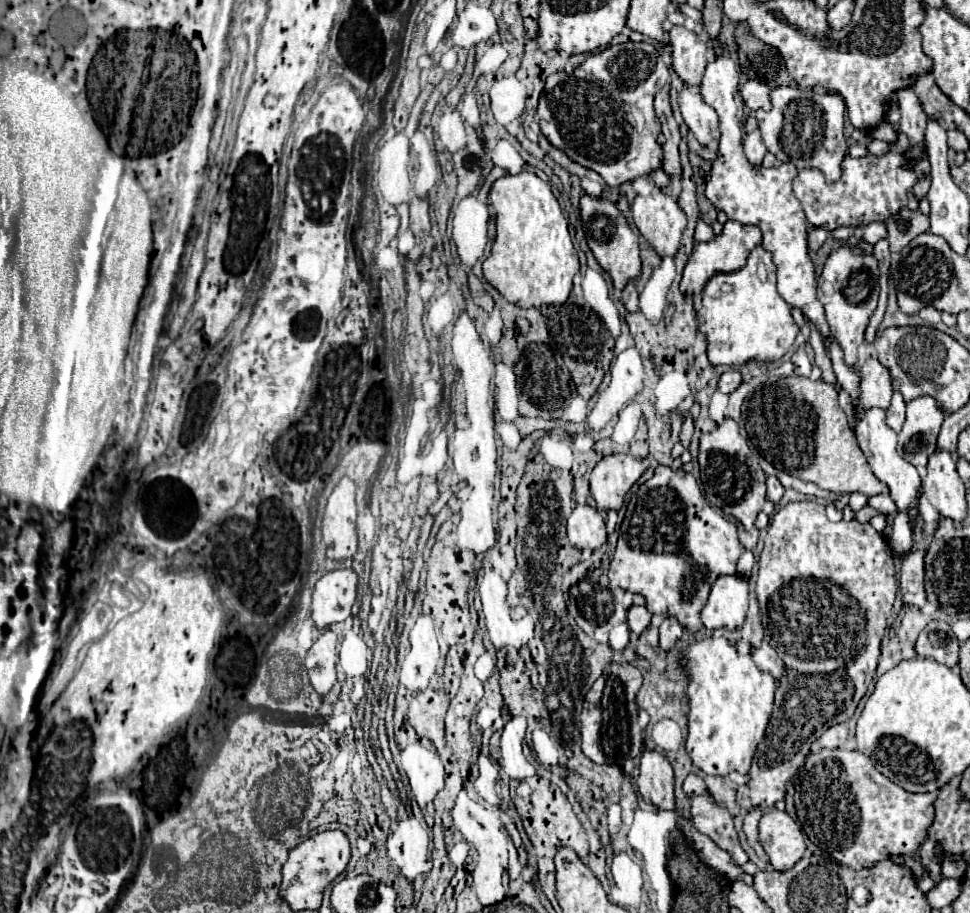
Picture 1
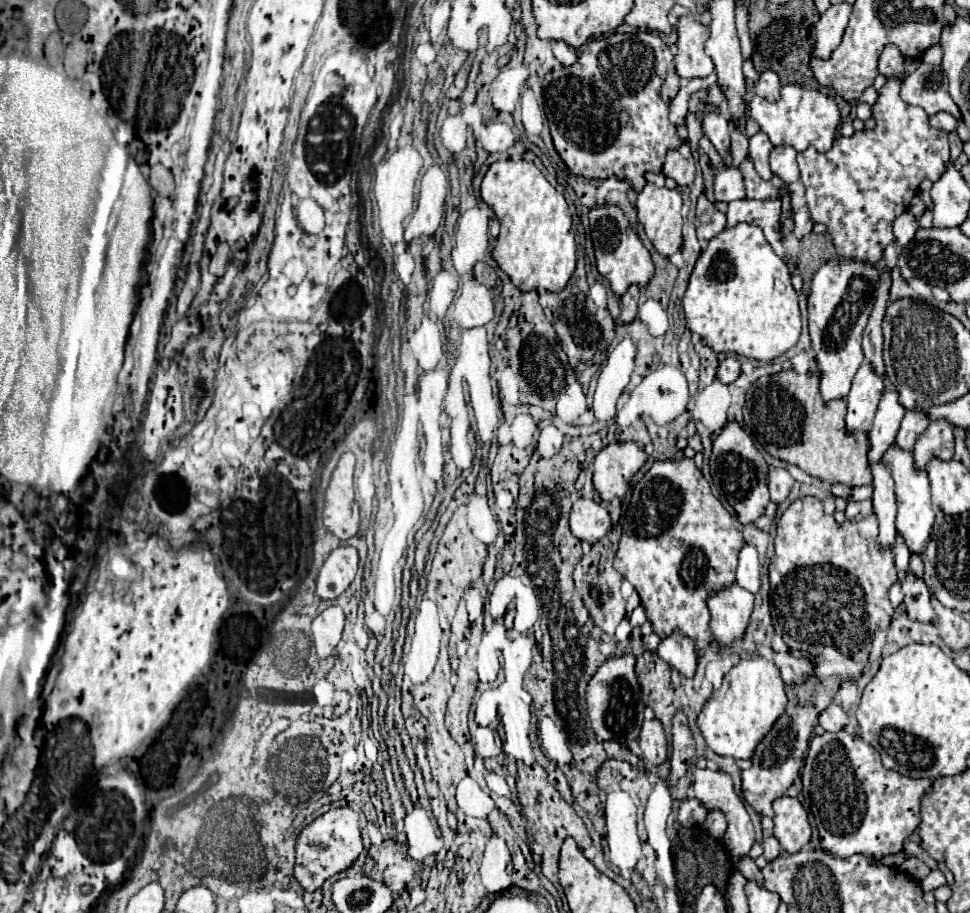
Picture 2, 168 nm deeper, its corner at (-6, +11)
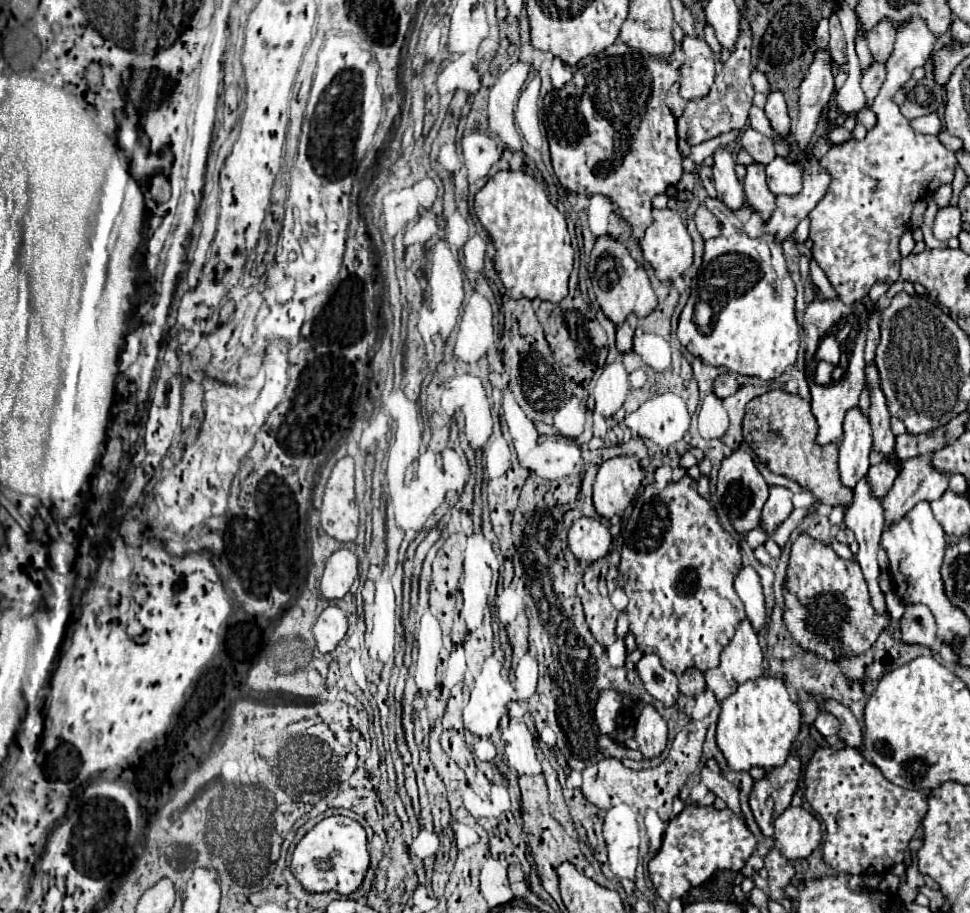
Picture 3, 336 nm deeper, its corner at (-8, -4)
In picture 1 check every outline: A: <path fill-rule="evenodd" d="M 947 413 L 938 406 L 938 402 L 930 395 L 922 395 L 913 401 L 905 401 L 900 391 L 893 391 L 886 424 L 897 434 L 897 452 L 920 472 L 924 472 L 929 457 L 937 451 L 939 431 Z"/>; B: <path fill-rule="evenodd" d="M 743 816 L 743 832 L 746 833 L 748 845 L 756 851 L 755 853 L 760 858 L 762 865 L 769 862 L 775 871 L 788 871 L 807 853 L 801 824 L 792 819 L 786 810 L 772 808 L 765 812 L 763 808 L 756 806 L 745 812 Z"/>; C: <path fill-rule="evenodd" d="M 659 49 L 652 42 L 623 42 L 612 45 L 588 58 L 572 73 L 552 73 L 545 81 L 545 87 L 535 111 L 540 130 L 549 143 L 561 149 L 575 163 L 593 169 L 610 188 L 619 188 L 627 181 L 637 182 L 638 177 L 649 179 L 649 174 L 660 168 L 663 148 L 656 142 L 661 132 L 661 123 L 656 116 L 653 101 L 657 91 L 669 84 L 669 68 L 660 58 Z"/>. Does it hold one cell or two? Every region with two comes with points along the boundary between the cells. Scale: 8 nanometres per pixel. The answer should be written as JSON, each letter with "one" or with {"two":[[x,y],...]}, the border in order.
{"A":{"two":[[907,402],[905,404],[904,420],[897,433]]},"B":{"two":[[764,811],[758,822],[758,841],[763,848],[767,861]]},"C":"one"}

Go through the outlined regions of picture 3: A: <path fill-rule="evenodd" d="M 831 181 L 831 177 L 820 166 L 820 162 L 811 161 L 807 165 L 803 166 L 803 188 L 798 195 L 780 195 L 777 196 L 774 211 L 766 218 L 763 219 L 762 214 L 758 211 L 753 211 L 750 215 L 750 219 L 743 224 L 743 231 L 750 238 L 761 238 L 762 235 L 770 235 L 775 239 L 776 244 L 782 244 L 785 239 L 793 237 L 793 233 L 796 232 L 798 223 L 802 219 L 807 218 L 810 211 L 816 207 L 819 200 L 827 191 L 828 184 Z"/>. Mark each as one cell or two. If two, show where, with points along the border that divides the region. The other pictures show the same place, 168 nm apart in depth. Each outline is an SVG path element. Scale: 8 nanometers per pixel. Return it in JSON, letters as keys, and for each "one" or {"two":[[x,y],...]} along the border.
{"A":"one"}

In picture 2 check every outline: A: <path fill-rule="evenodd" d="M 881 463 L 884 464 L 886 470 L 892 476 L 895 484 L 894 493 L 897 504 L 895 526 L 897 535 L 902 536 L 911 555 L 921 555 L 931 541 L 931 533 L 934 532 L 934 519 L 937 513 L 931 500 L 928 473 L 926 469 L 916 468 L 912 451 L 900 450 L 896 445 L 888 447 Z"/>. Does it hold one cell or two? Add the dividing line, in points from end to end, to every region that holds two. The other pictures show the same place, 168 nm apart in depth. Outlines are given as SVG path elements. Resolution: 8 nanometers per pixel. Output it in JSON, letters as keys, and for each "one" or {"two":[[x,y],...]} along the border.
{"A":"one"}

